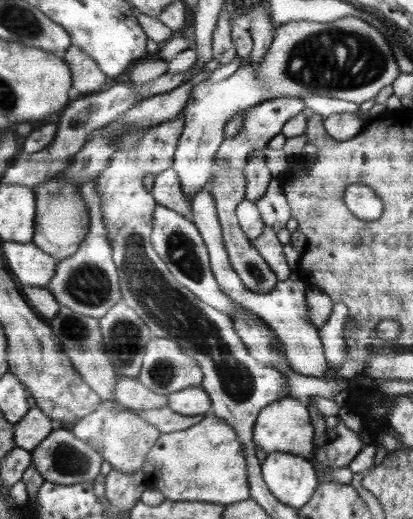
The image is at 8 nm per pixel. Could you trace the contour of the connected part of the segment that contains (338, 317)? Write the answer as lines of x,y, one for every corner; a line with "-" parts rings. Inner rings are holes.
333,304
332,313
326,319
324,327
318,326
323,351
327,362
332,366
341,366
347,358
347,346
344,339
343,323
348,317
349,309
346,304

